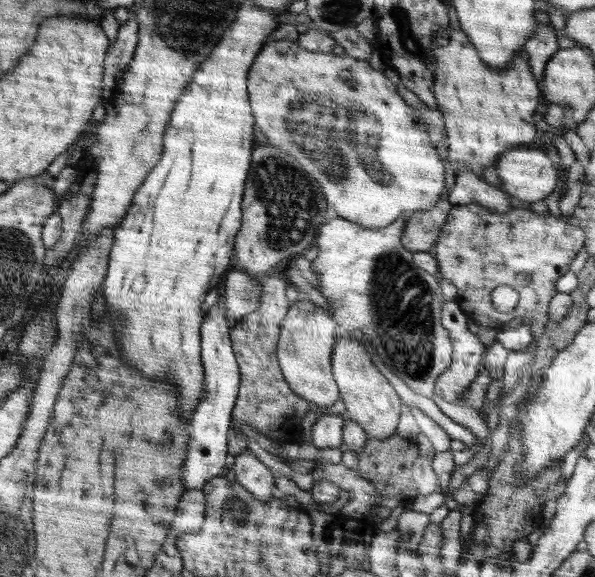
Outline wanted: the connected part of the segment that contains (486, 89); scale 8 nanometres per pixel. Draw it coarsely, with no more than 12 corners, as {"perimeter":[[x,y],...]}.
{"perimeter":[[435,34],[447,160],[481,178],[536,141],[542,92],[523,50],[490,69]]}

